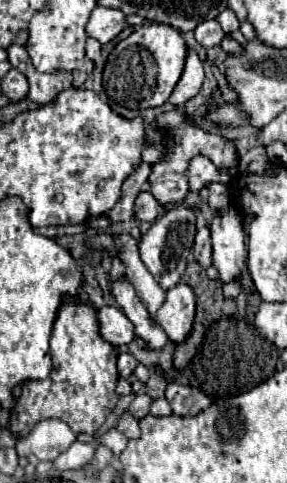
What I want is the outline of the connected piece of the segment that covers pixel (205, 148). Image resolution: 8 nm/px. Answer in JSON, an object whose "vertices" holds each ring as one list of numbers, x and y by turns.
{"vertices":[[171,109,171,111,163,111,159,113,153,121,151,127,155,127,157,131,163,133,163,159,151,165,151,175,149,175,149,183,151,183,151,193,153,197,161,203,161,205,169,205,169,203,179,203,187,197,189,193,189,175,187,175,187,167,189,161,195,155,205,155,209,157,217,167,229,169,231,165,235,165,239,161,239,153,235,149,235,143,203,131,201,127,197,127,197,123,185,115,181,109]]}

